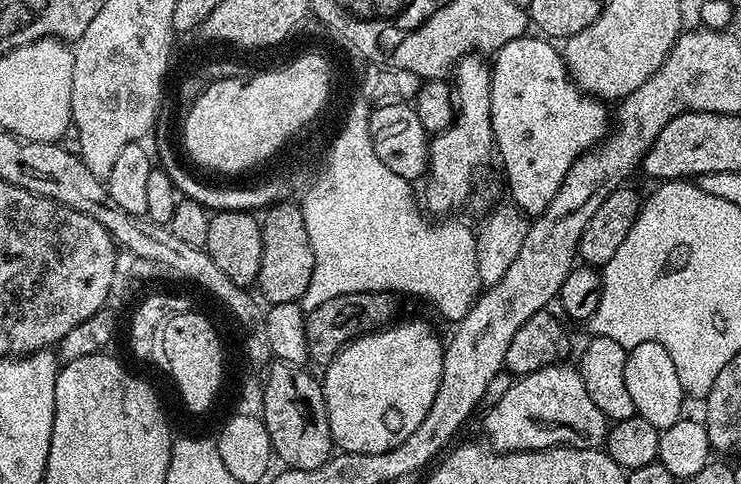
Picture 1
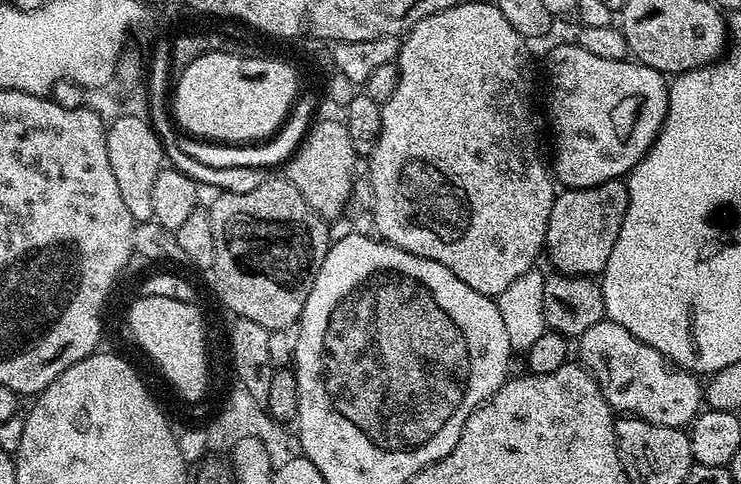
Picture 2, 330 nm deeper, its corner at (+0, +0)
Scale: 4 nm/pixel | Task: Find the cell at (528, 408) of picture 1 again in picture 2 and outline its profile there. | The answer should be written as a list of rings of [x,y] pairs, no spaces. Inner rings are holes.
[[[607,318],[599,320],[579,336],[578,344],[579,363],[598,382],[613,413],[637,416],[639,420],[654,422],[658,426],[683,429],[700,415],[706,400],[701,377],[679,368],[654,350],[654,346],[646,346],[646,342],[634,338],[626,326],[618,326],[618,322]]]

